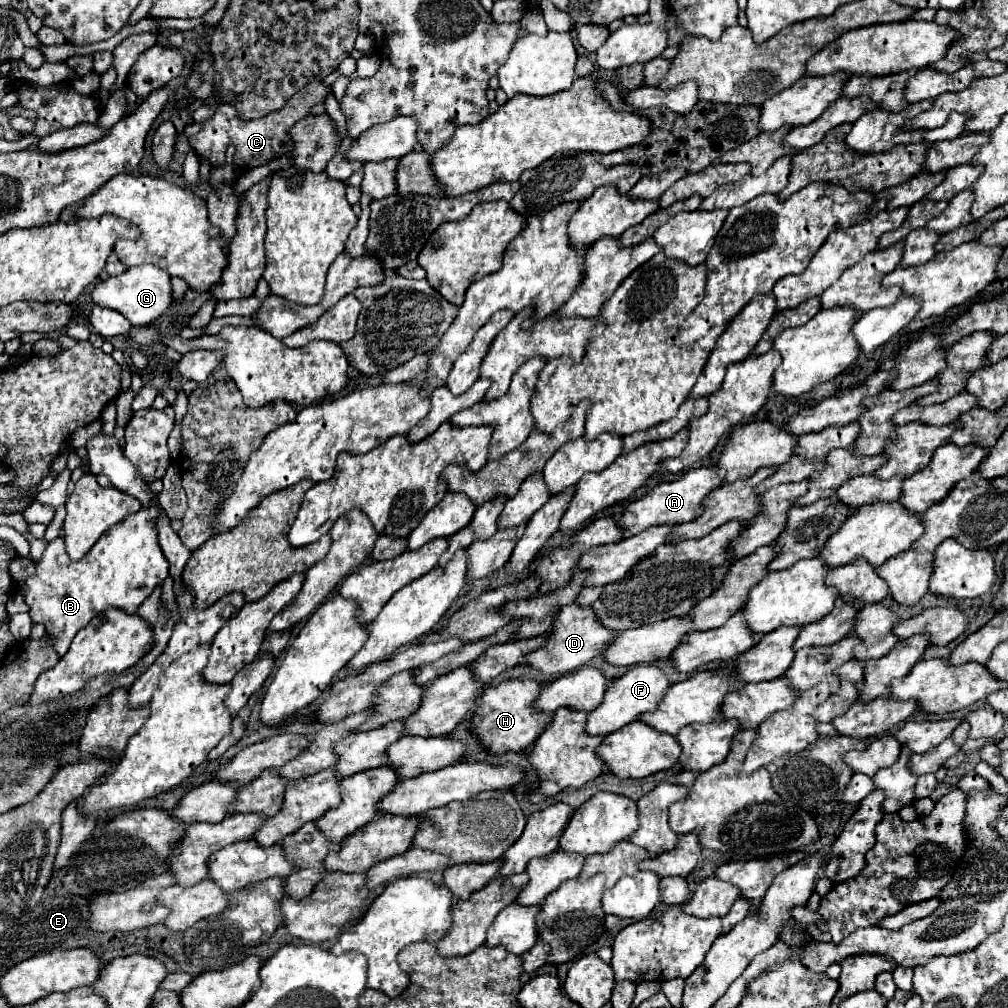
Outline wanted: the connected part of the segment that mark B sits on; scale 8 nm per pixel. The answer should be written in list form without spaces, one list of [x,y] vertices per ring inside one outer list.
[[[148,505],[148,509],[126,517],[122,525],[108,529],[80,561],[68,557],[60,537],[48,543],[42,561],[36,565],[36,575],[26,579],[26,603],[32,621],[46,625],[46,631],[56,639],[54,649],[60,655],[68,651],[74,635],[102,609],[118,605],[126,613],[136,613],[154,587],[168,577],[168,559],[162,555],[156,527],[152,525],[152,521],[156,521],[156,509],[158,505]]]

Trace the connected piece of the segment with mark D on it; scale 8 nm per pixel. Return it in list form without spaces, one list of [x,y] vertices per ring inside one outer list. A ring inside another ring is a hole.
[[[572,603],[572,605],[566,605],[564,609],[560,609],[560,613],[556,615],[556,621],[552,623],[552,629],[546,633],[544,645],[540,649],[528,653],[524,663],[536,671],[542,671],[544,675],[566,675],[566,673],[586,665],[592,657],[602,655],[604,649],[612,643],[614,635],[616,635],[614,631],[604,629],[596,621],[594,611],[590,607],[580,607],[580,605]]]

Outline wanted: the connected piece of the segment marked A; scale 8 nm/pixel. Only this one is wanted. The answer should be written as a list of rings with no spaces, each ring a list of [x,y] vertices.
[[[698,467],[684,473],[676,481],[662,481],[654,489],[650,489],[644,497],[628,503],[628,507],[622,511],[616,523],[620,523],[622,531],[630,531],[630,535],[636,535],[652,525],[678,525],[678,523],[692,521],[694,517],[700,515],[702,499],[722,483],[722,477],[724,477],[724,471],[718,467],[714,469]]]

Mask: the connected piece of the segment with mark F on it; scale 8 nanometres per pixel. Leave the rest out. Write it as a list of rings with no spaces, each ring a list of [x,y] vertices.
[[[636,665],[624,677],[612,681],[608,685],[602,703],[592,713],[588,713],[586,731],[590,735],[610,735],[612,731],[636,721],[640,713],[654,711],[658,707],[658,703],[662,701],[664,691],[668,687],[670,687],[670,681],[668,681],[668,677],[664,675],[662,669],[658,669],[654,665]]]

